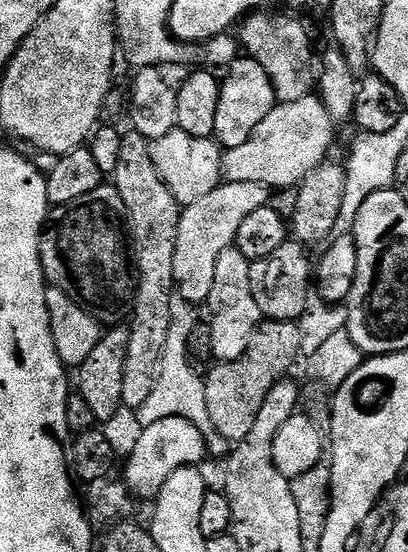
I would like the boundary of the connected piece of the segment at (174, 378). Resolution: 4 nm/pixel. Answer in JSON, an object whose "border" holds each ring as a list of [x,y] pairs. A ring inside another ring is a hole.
{"border":[[[180,296],[174,297],[171,304],[171,328],[167,336],[165,354],[161,357],[161,373],[157,375],[157,383],[147,398],[147,404],[143,404],[136,411],[138,427],[144,428],[151,424],[159,424],[159,420],[168,418],[182,418],[199,428],[199,432],[205,438],[208,453],[217,458],[224,459],[230,453],[230,443],[225,441],[222,434],[211,424],[211,416],[207,412],[207,396],[205,395],[205,380],[199,373],[193,371],[194,363],[191,361],[191,339],[195,333],[193,325],[197,322],[197,310],[195,306]]]}

